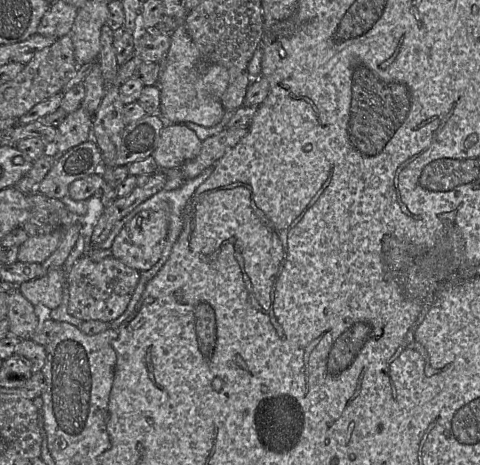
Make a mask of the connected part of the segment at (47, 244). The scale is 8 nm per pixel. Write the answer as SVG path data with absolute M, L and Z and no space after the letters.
M57 229L51 233L29 236L20 245L17 260L23 263L43 263L58 247L65 229Z

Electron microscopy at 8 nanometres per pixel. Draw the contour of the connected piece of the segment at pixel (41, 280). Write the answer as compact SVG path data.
M58 267L44 276L19 284L17 289L34 306L44 305L53 310L62 302L64 282L65 271Z

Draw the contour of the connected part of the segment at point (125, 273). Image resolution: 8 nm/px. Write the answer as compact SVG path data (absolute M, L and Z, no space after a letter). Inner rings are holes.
M83 255L68 274L68 312L83 321L100 320L111 323L127 308L139 278L138 270L126 266L113 256L95 262Z

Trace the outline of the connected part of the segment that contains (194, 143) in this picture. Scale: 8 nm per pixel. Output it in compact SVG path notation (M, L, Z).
M168 125L161 130L157 147L151 155L159 167L158 170L176 169L195 158L201 146L202 141L187 126Z

